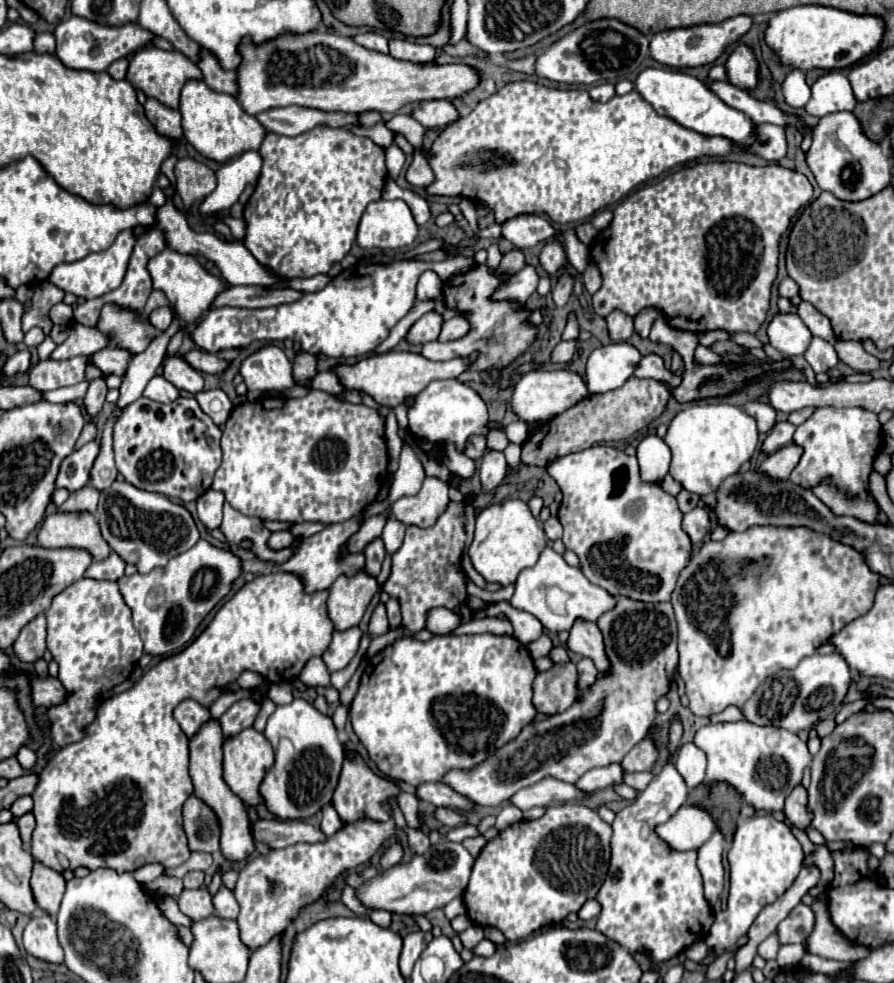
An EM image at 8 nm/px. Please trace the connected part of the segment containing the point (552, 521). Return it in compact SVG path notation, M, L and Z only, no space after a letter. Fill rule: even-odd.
M550 516L548 520L540 522L540 526L542 526L544 534L546 534L550 540L558 540L558 538L562 538L562 526L560 526L560 522L558 522L556 516Z

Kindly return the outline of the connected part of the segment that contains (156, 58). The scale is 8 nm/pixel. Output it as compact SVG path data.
M144 48L134 54L130 60L130 68L126 74L126 80L132 82L134 88L142 90L146 96L152 96L160 100L162 104L170 108L178 108L180 102L180 90L188 80L202 80L200 68L188 60L182 52L178 50L160 50L160 48Z

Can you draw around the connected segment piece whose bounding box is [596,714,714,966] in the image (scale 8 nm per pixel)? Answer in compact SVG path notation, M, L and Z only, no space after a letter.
M674 714L666 742L670 752L666 766L652 778L646 790L638 792L632 804L616 812L610 838L610 866L596 894L602 906L596 930L618 942L632 956L648 954L654 966L676 958L690 944L704 940L714 922L714 912L704 896L702 876L696 866L698 850L672 850L668 842L656 834L656 826L672 818L688 796L688 786L672 762L672 754L680 748L680 738L682 722L680 716Z

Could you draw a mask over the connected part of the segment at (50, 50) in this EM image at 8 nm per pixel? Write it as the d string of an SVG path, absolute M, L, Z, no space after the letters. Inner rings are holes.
M36 34L34 36L34 52L36 54L54 54L56 50L56 42L52 38L52 34Z

